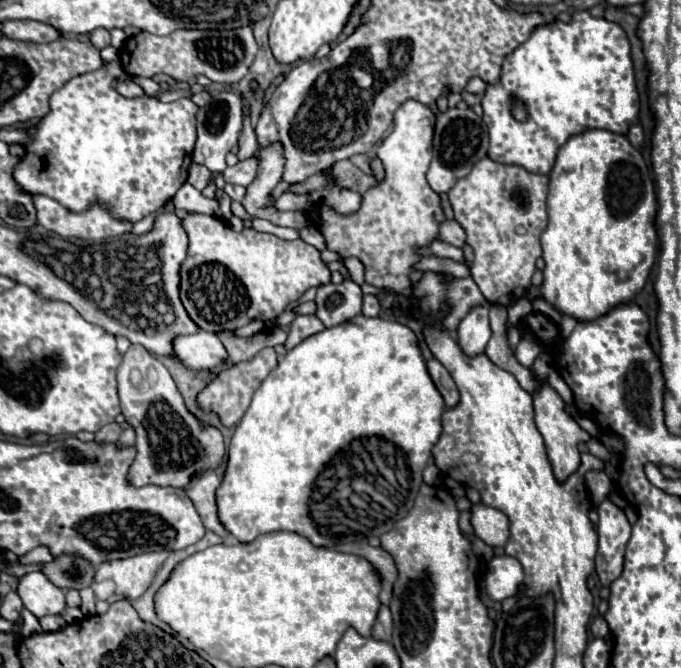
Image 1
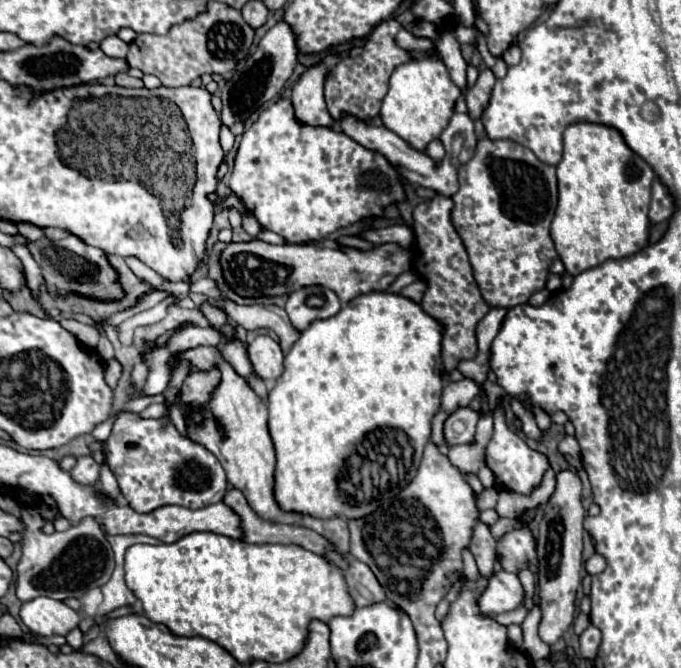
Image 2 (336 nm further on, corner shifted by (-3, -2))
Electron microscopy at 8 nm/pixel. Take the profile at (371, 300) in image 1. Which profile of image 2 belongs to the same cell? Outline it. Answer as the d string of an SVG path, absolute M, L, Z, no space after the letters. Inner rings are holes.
M417 280L417 282L409 284L409 286L405 286L405 288L401 290L401 294L403 294L405 298L409 296L413 302L421 302L423 292L425 292L425 282L421 282L421 280Z

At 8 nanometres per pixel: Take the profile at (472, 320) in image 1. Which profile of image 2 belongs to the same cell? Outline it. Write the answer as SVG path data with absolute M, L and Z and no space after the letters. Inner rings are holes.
M463 378L459 382L449 382L443 388L443 400L441 400L441 410L437 412L437 416L433 418L433 444L435 446L443 446L443 422L445 418L459 406L467 406L477 394L481 394L481 386L471 380L471 378Z

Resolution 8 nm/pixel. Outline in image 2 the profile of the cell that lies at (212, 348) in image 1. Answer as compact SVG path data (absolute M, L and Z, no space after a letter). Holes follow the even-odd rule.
M257 336L247 348L253 370L263 380L275 380L283 372L283 352L269 336Z

